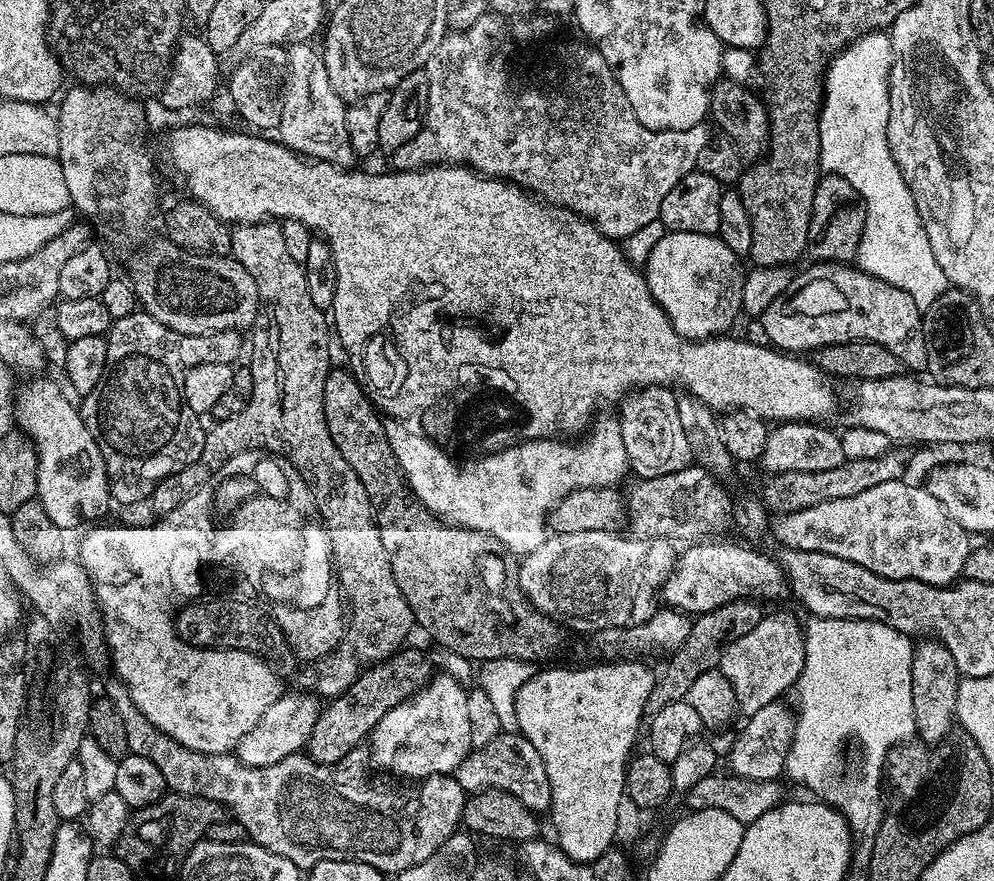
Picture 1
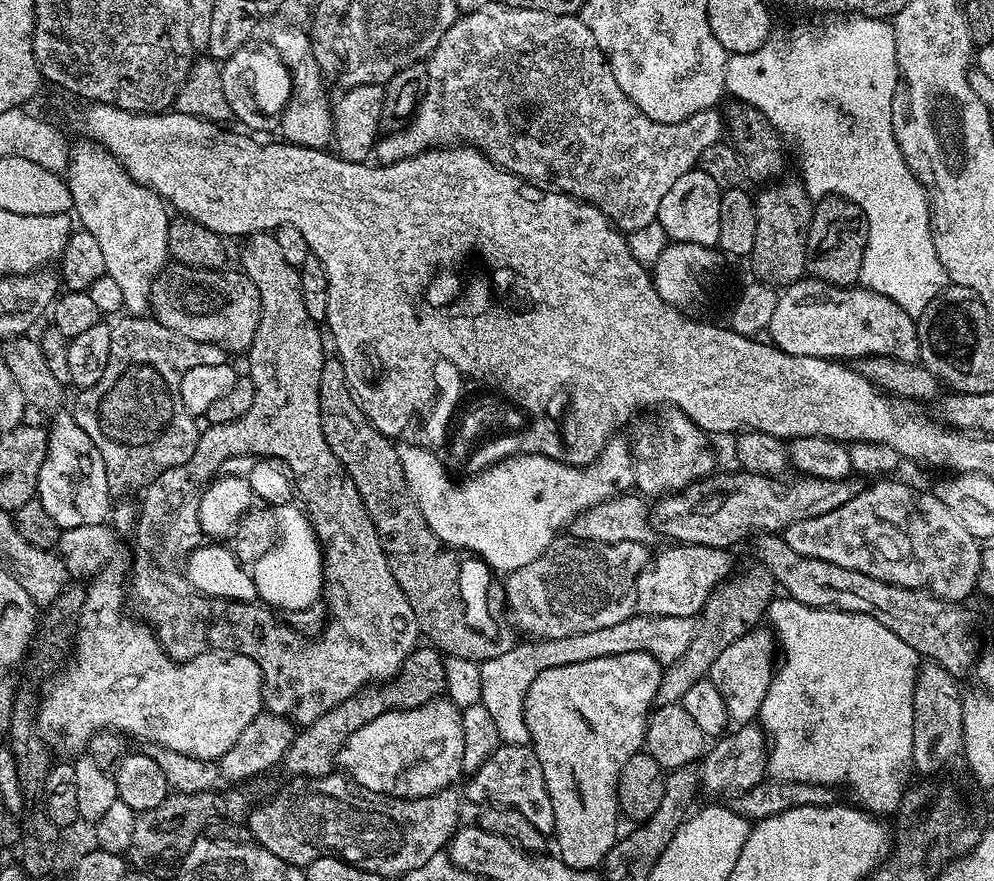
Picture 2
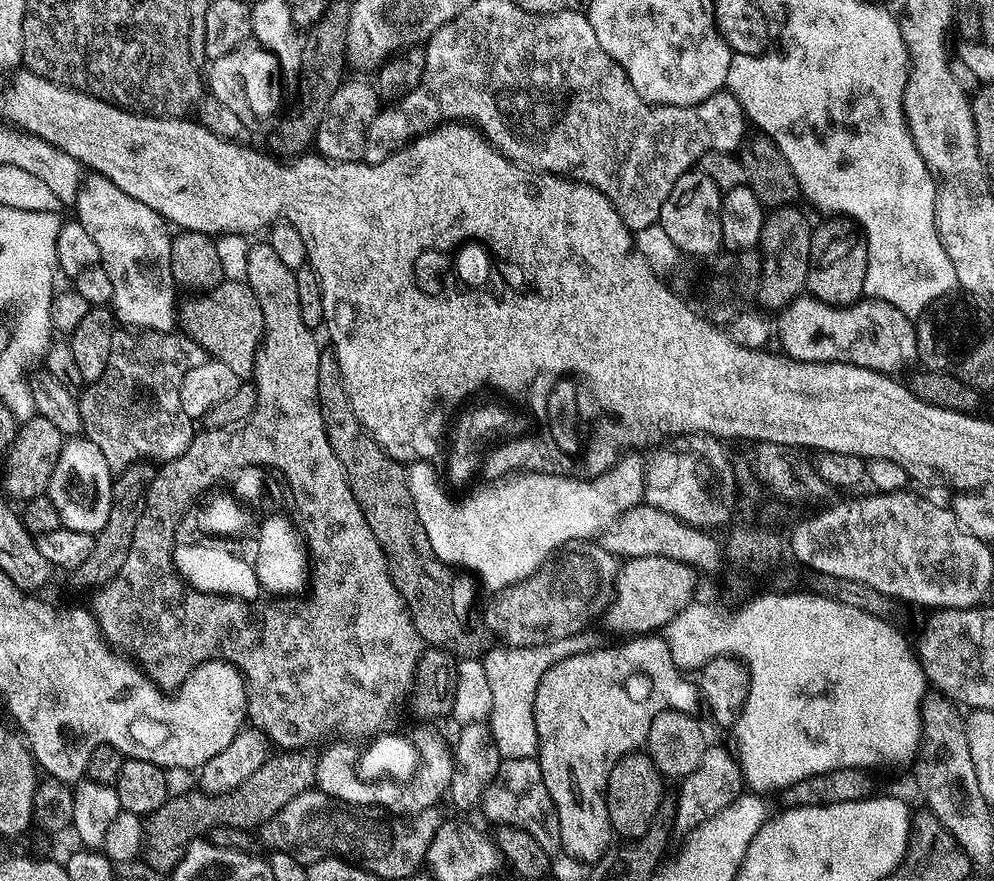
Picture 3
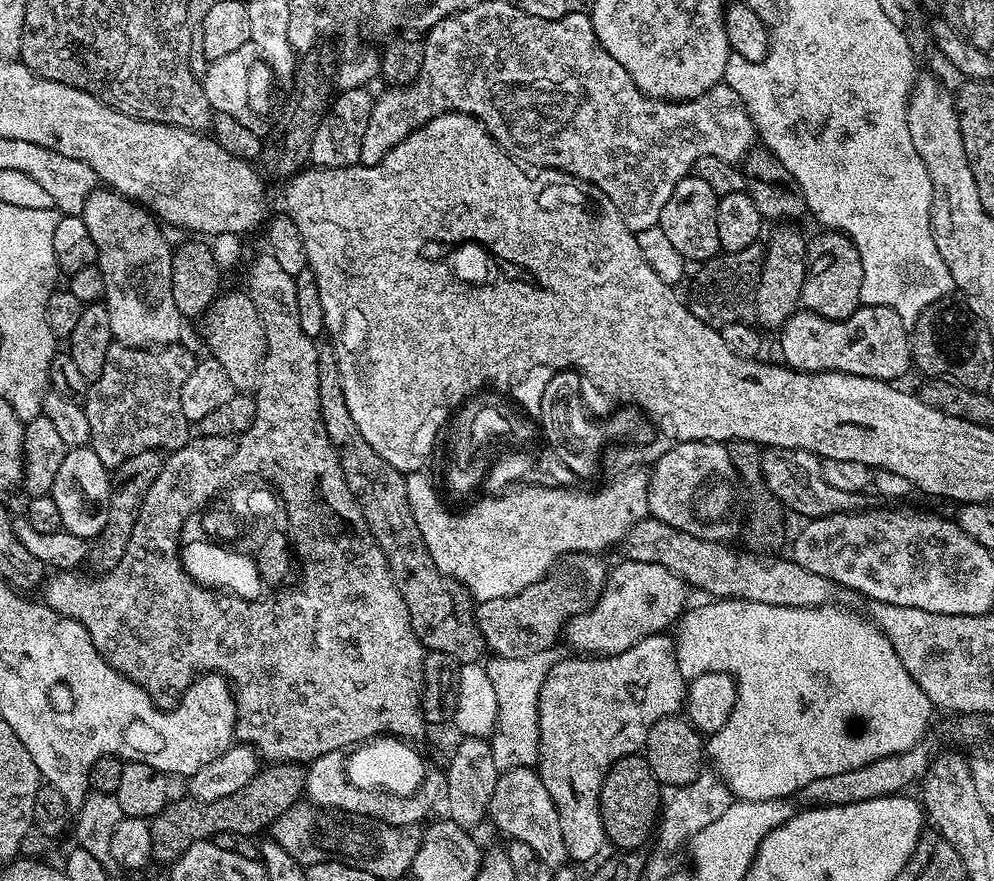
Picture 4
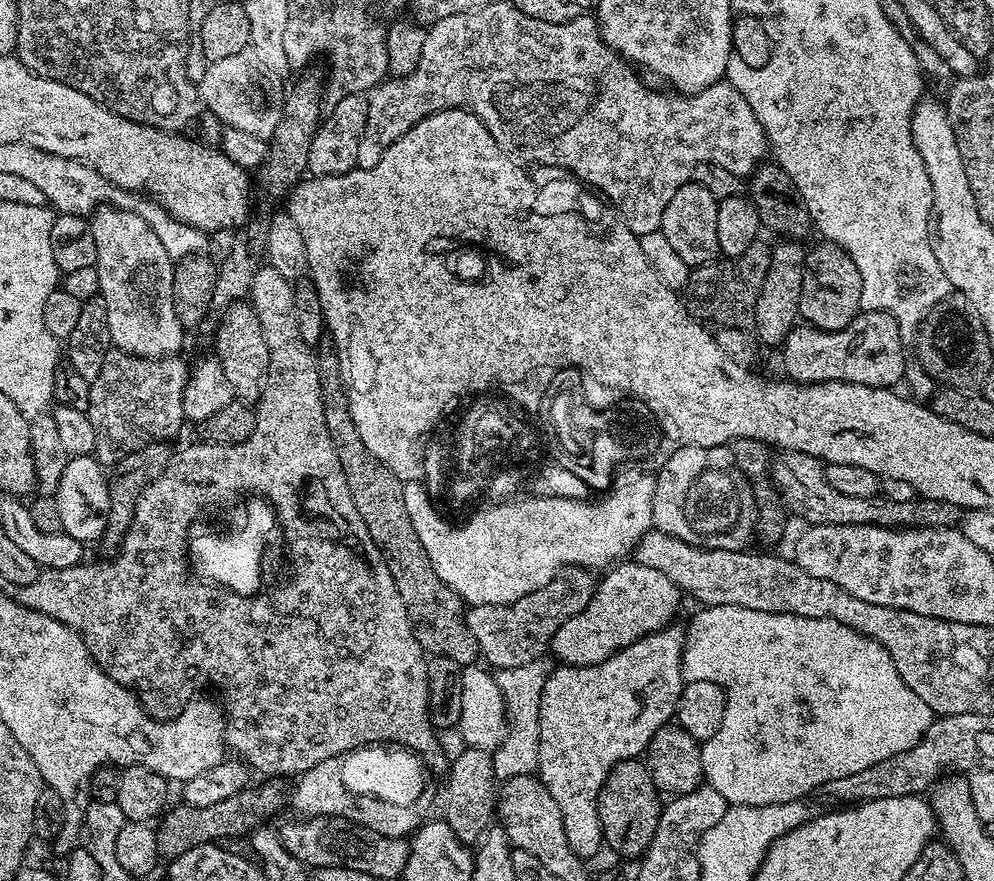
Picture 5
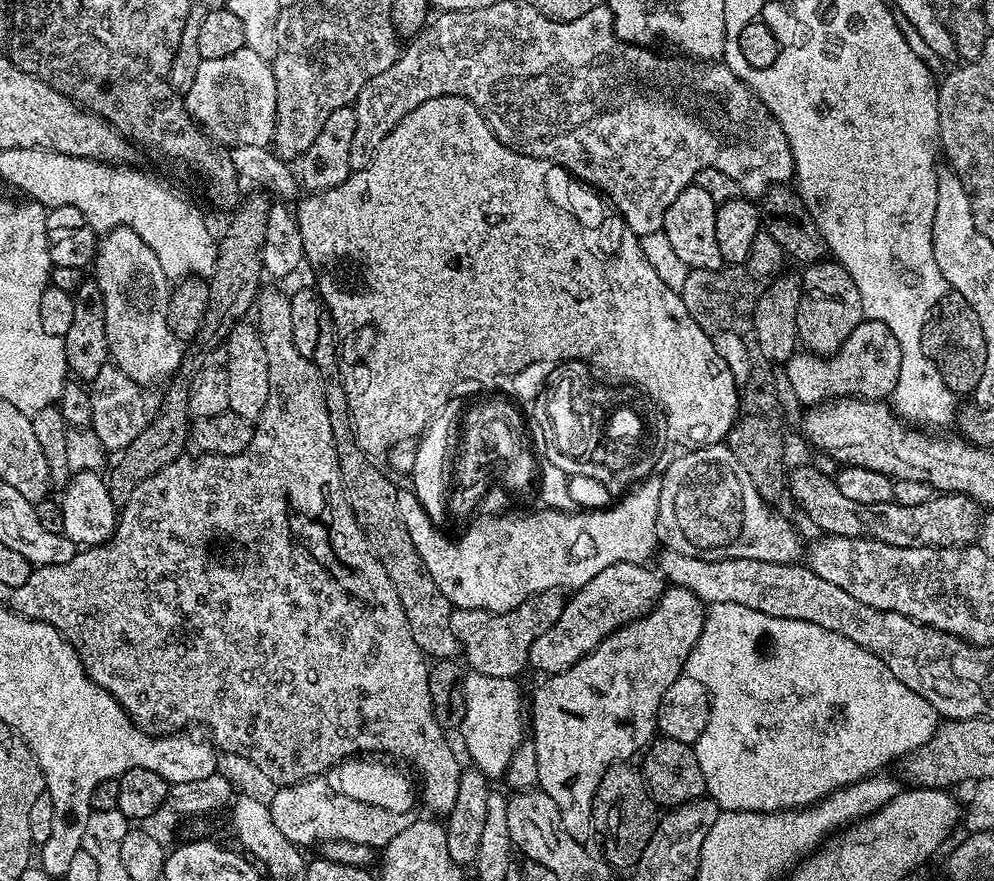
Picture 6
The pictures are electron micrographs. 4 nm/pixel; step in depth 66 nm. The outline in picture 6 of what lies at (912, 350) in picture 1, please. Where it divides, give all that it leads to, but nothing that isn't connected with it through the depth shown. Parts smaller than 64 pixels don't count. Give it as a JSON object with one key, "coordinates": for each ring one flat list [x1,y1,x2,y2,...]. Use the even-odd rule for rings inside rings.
{"coordinates":[[865,319,833,356,825,358,807,350,798,350,786,361,782,371,793,394,804,406,811,406,837,398,883,401,893,395,898,385,901,363,902,346,898,346,898,338,890,334,890,326]]}

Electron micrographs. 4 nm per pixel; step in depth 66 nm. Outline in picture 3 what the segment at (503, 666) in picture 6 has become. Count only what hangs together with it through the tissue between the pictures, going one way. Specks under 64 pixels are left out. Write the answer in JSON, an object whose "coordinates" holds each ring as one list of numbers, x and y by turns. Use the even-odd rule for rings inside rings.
{"coordinates":[[574,540,563,544,548,557,540,569,530,574,525,580,511,584,495,593,484,612,484,624,497,636,497,641,503,642,510,648,529,648,542,646,553,640,565,640,571,636,579,636,591,620,596,620,608,612,614,600,616,576,620,573,617,557,610,555,598,542,592,540]]}

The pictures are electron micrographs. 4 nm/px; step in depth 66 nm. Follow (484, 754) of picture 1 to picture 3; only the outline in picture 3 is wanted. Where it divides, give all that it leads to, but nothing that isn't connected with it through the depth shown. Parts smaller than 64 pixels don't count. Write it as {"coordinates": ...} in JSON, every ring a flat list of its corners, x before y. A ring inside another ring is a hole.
{"coordinates":[[514,758,504,760,497,770,496,776,484,791,484,796,478,805,479,811,484,811,484,816,492,820,493,825,510,824,526,830,549,854,561,851,560,827,558,826,558,810,550,798,550,790,546,790,539,759]]}

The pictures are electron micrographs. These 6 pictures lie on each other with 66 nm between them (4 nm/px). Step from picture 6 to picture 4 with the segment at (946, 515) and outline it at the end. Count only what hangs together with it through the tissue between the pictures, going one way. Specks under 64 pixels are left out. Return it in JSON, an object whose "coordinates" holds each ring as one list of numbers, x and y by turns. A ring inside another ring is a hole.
{"coordinates":[[765,447,760,453,764,484,778,498,789,513,797,512,803,518,829,516,835,512,859,512,869,507,865,493,834,490,824,477,821,457,801,448]]}

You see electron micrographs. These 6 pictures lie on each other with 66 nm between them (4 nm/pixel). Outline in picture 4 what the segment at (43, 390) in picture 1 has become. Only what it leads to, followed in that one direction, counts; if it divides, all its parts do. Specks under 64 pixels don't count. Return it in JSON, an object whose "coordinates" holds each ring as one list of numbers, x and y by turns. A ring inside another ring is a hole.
{"coordinates":[[91,446,67,449,50,493,58,505,58,514,62,514,63,531,95,538,107,522,109,489,109,469,105,468]]}

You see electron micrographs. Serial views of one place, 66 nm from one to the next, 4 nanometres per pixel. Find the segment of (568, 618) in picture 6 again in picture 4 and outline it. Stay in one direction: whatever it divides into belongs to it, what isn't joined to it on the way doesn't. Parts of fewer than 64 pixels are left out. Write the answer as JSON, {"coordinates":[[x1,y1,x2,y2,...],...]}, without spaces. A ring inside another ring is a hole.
{"coordinates":[[624,560,617,568,611,569,600,601,589,612,568,621,562,633,563,639,581,648,584,654,617,656,630,650,639,640,671,629,689,607,688,592,690,588,683,577,666,566]]}

